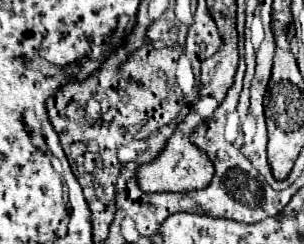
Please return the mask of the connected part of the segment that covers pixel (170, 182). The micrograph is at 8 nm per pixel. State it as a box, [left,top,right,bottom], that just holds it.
[135,114,213,192]

